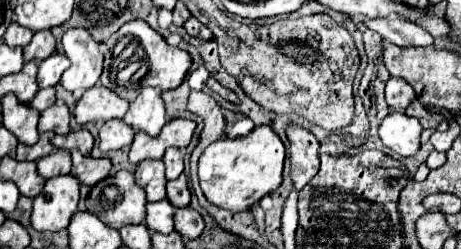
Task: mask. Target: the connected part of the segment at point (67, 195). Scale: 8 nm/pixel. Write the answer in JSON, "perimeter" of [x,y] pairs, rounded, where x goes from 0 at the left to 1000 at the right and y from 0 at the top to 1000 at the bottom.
{"perimeter":[[[154,699],[106,715],[93,771],[72,795],[72,851],[67,851],[67,908],[85,932],[124,932],[150,908],[154,867],[167,851],[171,811],[171,723]]]}

